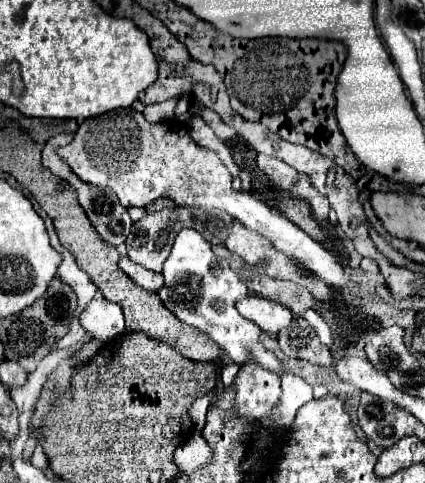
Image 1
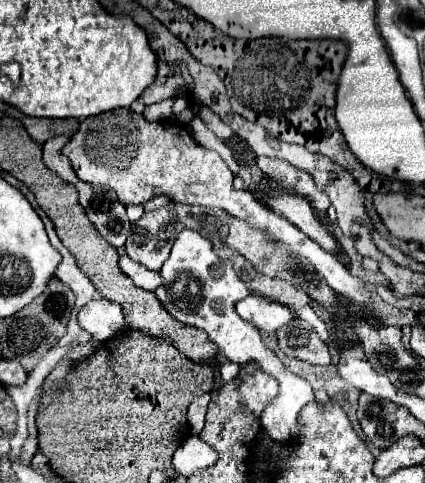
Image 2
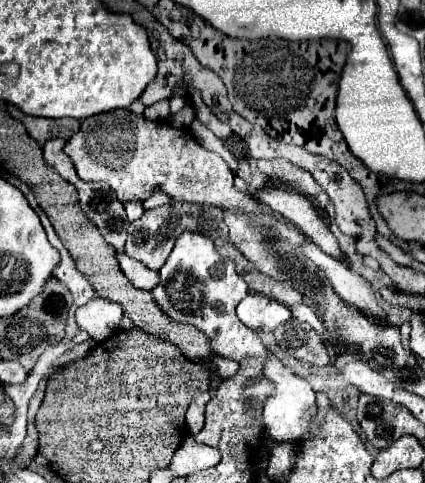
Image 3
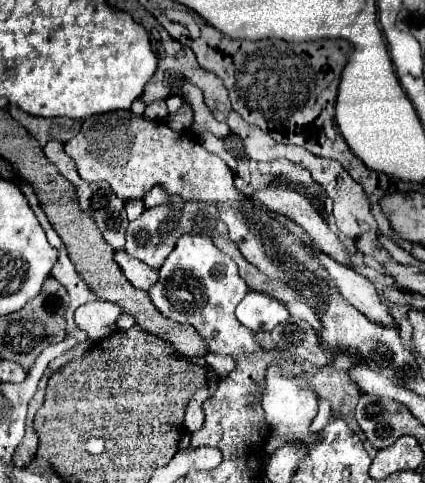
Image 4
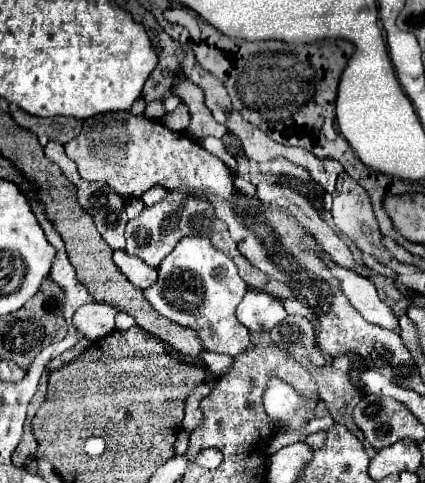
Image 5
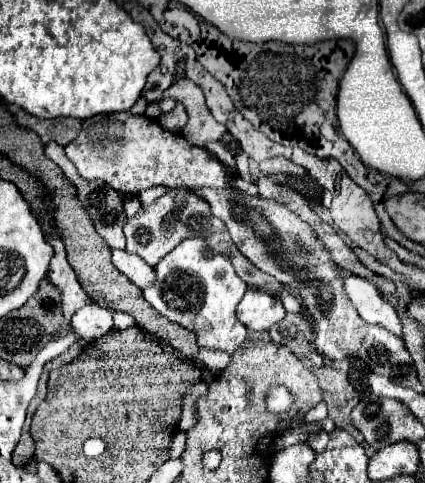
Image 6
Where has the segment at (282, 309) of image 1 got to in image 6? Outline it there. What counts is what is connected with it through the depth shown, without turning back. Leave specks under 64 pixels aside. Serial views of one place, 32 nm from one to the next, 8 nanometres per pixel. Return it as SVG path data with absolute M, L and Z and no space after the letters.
M248 288L248 292L236 308L236 316L248 330L258 332L270 330L276 322L280 322L286 316L286 310L278 298L262 290Z

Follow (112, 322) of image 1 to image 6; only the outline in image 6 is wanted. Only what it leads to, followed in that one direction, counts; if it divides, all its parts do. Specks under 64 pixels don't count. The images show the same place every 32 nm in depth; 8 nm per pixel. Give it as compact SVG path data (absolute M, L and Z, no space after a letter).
M96 302L86 304L84 308L80 308L74 316L72 316L72 328L76 332L78 338L92 342L98 340L100 336L108 334L114 324L112 324L112 310L98 306Z

